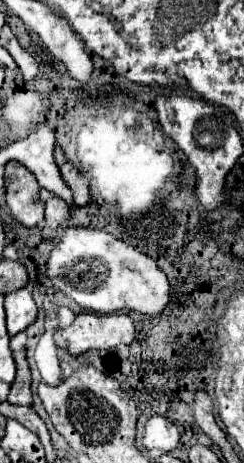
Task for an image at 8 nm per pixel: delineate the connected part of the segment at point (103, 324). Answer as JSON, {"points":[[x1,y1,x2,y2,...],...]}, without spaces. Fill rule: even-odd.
{"points":[[79,314,73,324,55,332,55,344,59,348,67,348,71,356,79,356,87,350,131,344,133,338,135,328,127,314]]}

